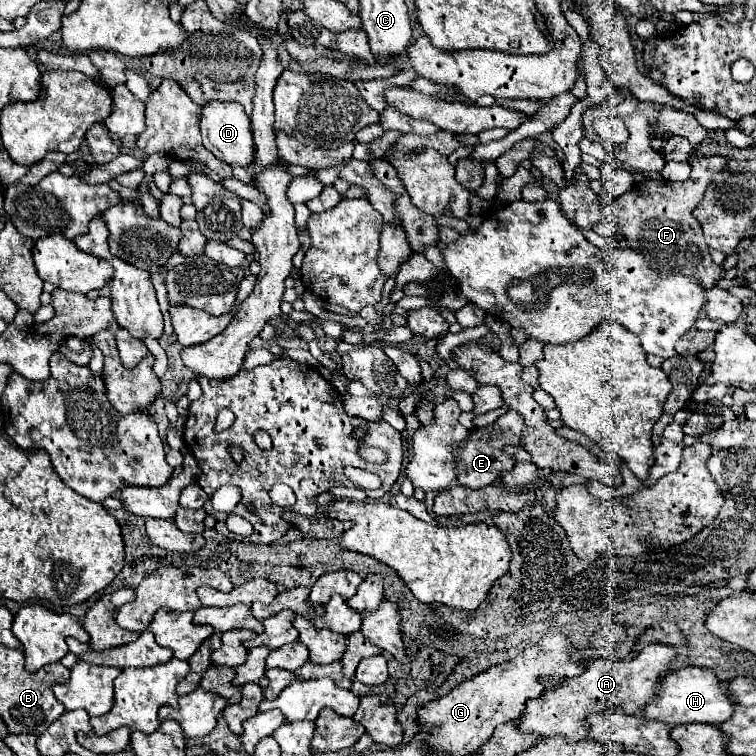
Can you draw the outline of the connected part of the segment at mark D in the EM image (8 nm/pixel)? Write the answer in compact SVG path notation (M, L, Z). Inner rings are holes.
M210 101L202 107L200 113L200 131L202 131L202 143L214 157L228 165L240 165L248 167L254 159L254 141L252 141L252 127L250 119L244 113L244 107L234 101Z

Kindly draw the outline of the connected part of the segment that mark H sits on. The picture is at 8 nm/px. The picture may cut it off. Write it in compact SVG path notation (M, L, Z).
M684 667L678 671L668 673L660 687L656 697L644 707L644 717L664 721L668 725L684 725L684 723L712 723L720 725L722 721L728 721L734 715L734 701L730 699L728 689L722 681L718 681L716 673L712 669L700 669L700 667Z

